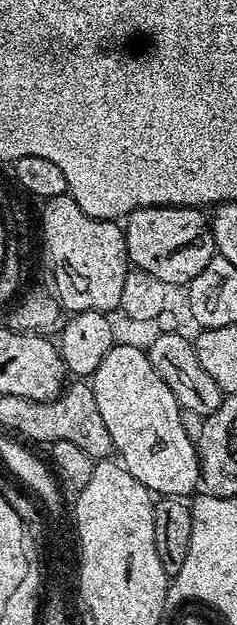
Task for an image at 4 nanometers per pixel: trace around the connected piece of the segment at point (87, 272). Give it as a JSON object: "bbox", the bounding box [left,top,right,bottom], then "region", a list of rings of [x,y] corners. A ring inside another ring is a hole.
{"bbox":[40,194,130,313],"region":[[[69,194],[45,199],[41,207],[44,208],[40,211],[40,231],[44,234],[44,247],[52,258],[52,271],[56,274],[54,291],[61,308],[68,313],[77,311],[112,313],[112,310],[115,312],[122,301],[122,285],[126,285],[126,277],[130,270],[123,226],[110,219],[95,219],[82,213],[82,209],[78,209],[78,205]]]}

